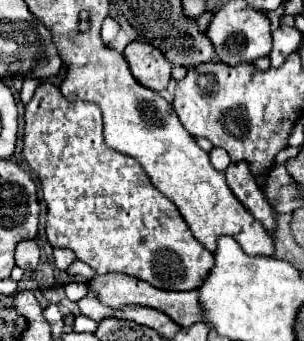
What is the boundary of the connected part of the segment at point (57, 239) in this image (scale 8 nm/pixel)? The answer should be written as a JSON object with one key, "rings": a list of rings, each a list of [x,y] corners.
{"rings":[[[43,82],[25,106],[23,152],[21,156],[37,174],[47,204],[45,232],[51,246],[71,248],[97,274],[121,272],[135,276],[163,290],[195,290],[213,266],[213,254],[195,240],[177,206],[153,188],[149,176],[137,160],[111,150],[103,140],[101,112],[89,102],[69,102],[57,86]]]}

